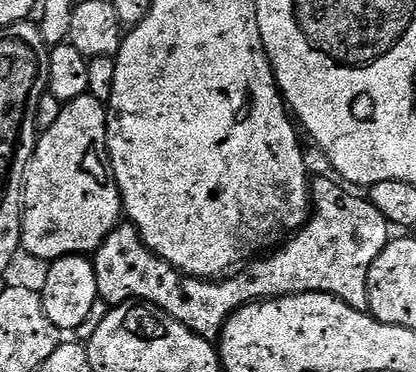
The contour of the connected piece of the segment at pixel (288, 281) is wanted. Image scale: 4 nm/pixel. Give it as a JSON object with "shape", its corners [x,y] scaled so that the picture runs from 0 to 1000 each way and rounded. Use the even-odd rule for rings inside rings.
{"shape":[[[755,473],[750,478],[748,570],[731,610],[702,629],[663,675],[591,710],[577,731],[548,750],[457,745],[438,734],[433,723],[394,702],[380,680],[361,675],[339,645],[337,621],[320,602],[284,599],[267,621],[267,632],[257,632],[257,642],[219,691],[233,753],[236,801],[250,817],[255,809],[255,823],[262,825],[303,815],[346,815],[373,831],[389,831],[394,841],[411,847],[430,868],[440,868],[440,879],[450,879],[469,901],[507,919],[519,919],[529,909],[531,887],[538,884],[563,836],[572,831],[575,815],[596,815],[611,804],[707,798],[721,788],[793,788],[798,798],[815,801],[849,831],[885,833],[882,750],[892,728],[892,707],[911,696],[911,685],[935,656],[940,608],[925,591],[925,581],[897,554],[894,540],[875,527],[868,532],[837,519],[837,513],[849,513],[822,503],[798,473],[791,476]]]}

